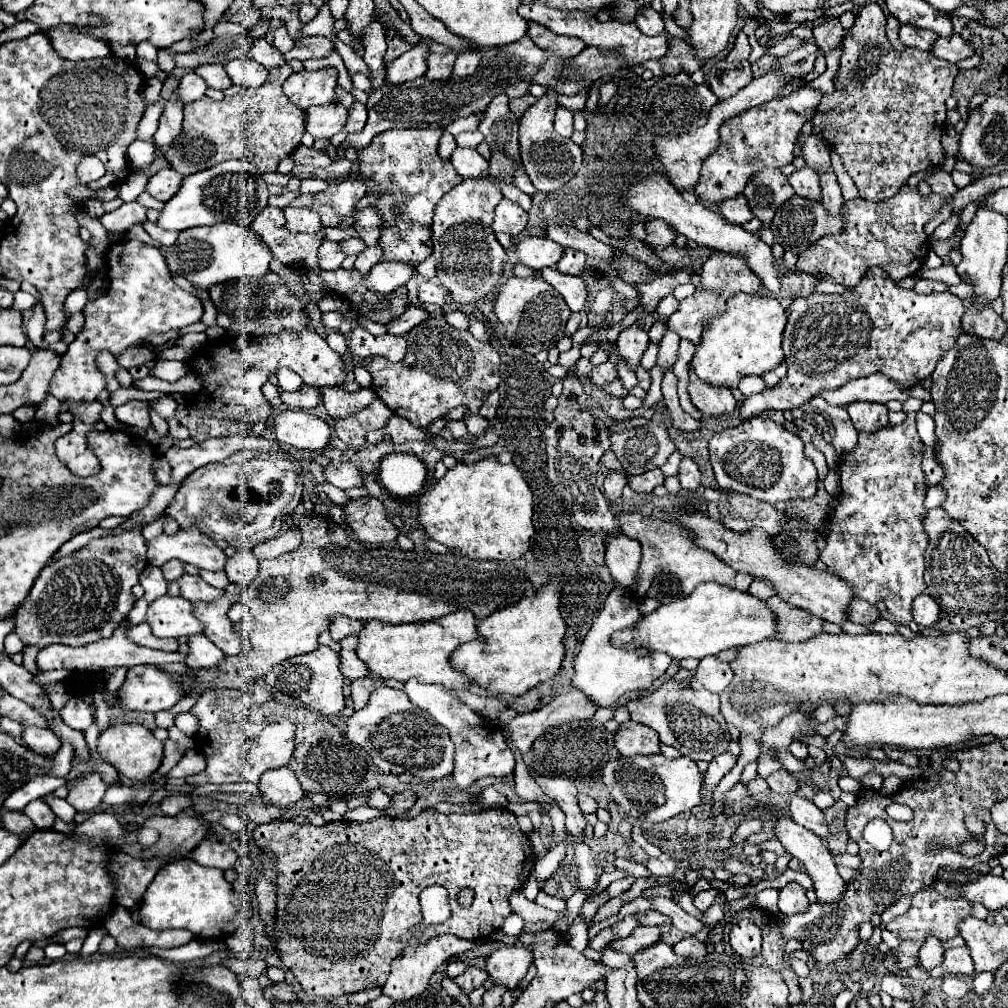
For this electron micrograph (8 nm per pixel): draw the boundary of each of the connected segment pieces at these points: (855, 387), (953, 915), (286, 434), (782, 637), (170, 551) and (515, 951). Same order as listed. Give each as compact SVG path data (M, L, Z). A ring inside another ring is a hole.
M875 373L869 377L853 379L845 385L841 385L841 389L831 389L825 393L819 393L819 397L823 397L829 405L839 405L839 407L847 407L849 403L855 403L855 401L887 403L891 399L897 399L903 403L905 399L909 399L909 387L897 385L897 383L889 381L885 375Z
M933 887L929 889L921 889L913 895L911 907L907 909L907 913L895 917L891 923L887 923L887 929L891 933L895 933L899 937L899 947L893 949L889 953L889 957L885 957L883 965L889 973L893 975L903 975L907 977L907 969L919 965L919 949L923 947L923 943L927 941L927 937L937 937L939 941L949 941L953 937L957 937L957 925L961 923L961 917L969 917L971 911L971 903L965 899L947 899L941 893L937 893Z
M283 411L275 417L277 441L297 449L323 451L329 445L329 423L305 411Z
M777 595L767 599L767 605L769 609L777 613L777 639L779 641L797 643L797 641L805 641L823 633L823 627L821 627L823 619L811 615L809 611L791 607Z
M195 525L187 529L179 527L177 533L167 535L161 533L159 537L147 541L147 557L149 563L161 567L169 559L179 559L183 563L191 563L199 569L219 571L225 567L227 555L219 549L205 533L201 533Z
M521 943L503 945L485 961L485 971L497 985L507 985L507 989L515 989L519 981L525 977L529 965L533 961L533 953L525 949Z

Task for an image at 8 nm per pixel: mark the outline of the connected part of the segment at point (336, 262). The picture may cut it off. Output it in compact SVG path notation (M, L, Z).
M323 241L317 255L319 255L321 269L327 269L327 271L337 269L345 259L345 253L339 249L339 243L333 243L333 241Z

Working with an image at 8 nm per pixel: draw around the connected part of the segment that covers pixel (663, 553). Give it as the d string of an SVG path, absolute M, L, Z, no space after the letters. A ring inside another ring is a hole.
M621 513L617 517L617 525L619 525L621 533L629 535L631 539L637 539L643 549L643 557L641 557L641 565L639 565L639 573L637 573L637 585L629 589L631 592L635 592L637 597L645 597L653 577L659 571L673 573L679 579L685 595L689 595L699 583L707 583L707 581L715 581L719 585L729 585L731 589L741 589L741 591L747 591L747 587L753 581L751 575L739 573L739 571L731 569L729 565L725 565L723 561L719 561L713 553L709 553L701 547L695 547L693 537L669 521L645 517L639 513Z

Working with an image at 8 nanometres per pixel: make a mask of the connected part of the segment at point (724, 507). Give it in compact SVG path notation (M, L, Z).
M715 487L719 493L721 493L721 499L717 501L717 507L719 507L719 515L721 515L721 521L725 527L733 529L733 531L747 531L751 527L761 527L765 529L771 537L777 535L781 529L783 529L783 513L779 513L775 509L775 505L771 503L765 503L765 501L759 501L759 499L753 499L749 495L743 495L743 493L731 493L731 489L719 489Z

